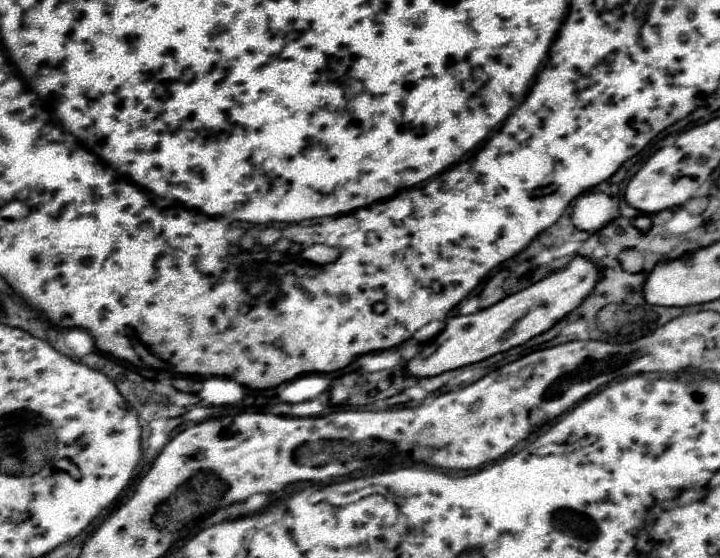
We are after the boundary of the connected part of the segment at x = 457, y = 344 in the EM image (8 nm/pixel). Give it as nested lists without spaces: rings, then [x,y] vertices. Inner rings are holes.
[[[576,256],[566,270],[554,272],[552,276],[530,284],[528,288],[506,296],[498,304],[484,308],[470,316],[452,316],[446,322],[446,328],[440,332],[440,340],[436,336],[436,352],[430,358],[414,356],[408,360],[404,372],[414,378],[430,378],[438,376],[448,370],[456,370],[480,360],[486,360],[498,352],[506,352],[514,346],[520,346],[528,342],[530,338],[546,332],[556,322],[560,322],[566,314],[570,314],[574,308],[580,306],[580,302],[592,292],[592,288],[598,282],[598,270],[592,262],[588,262],[582,256]],[[546,302],[546,306],[542,306]]]

